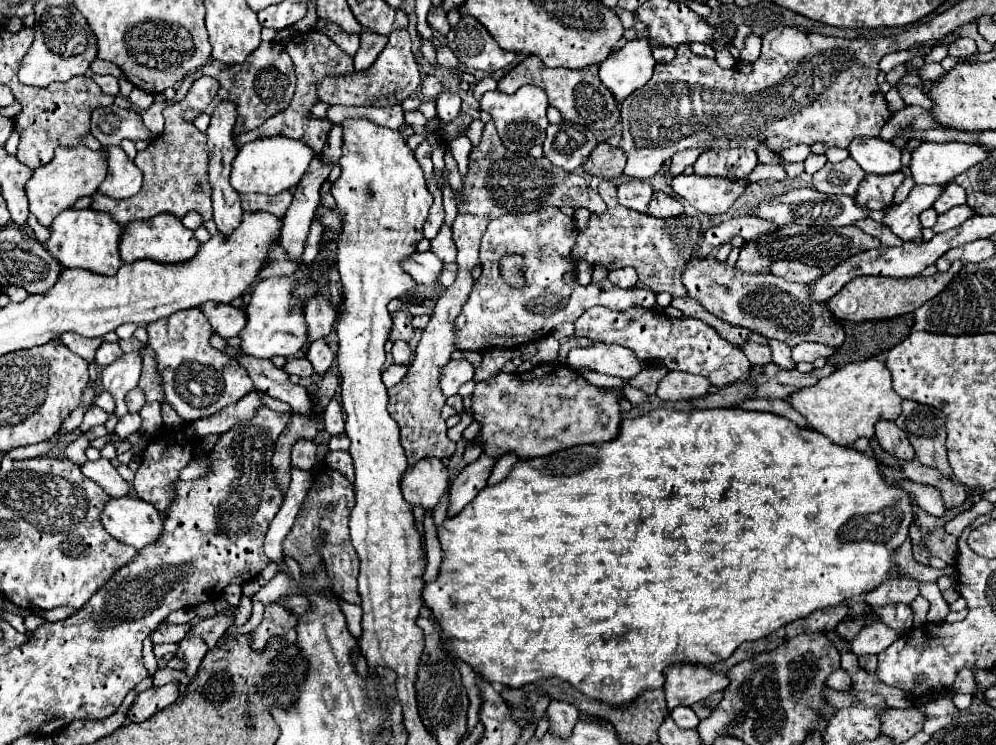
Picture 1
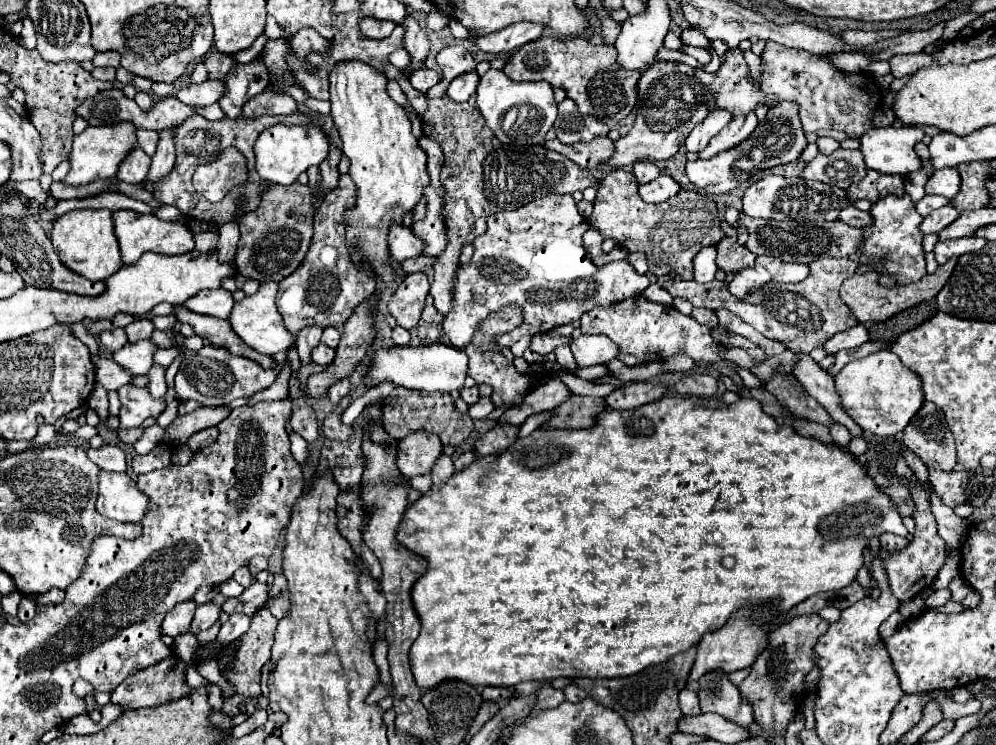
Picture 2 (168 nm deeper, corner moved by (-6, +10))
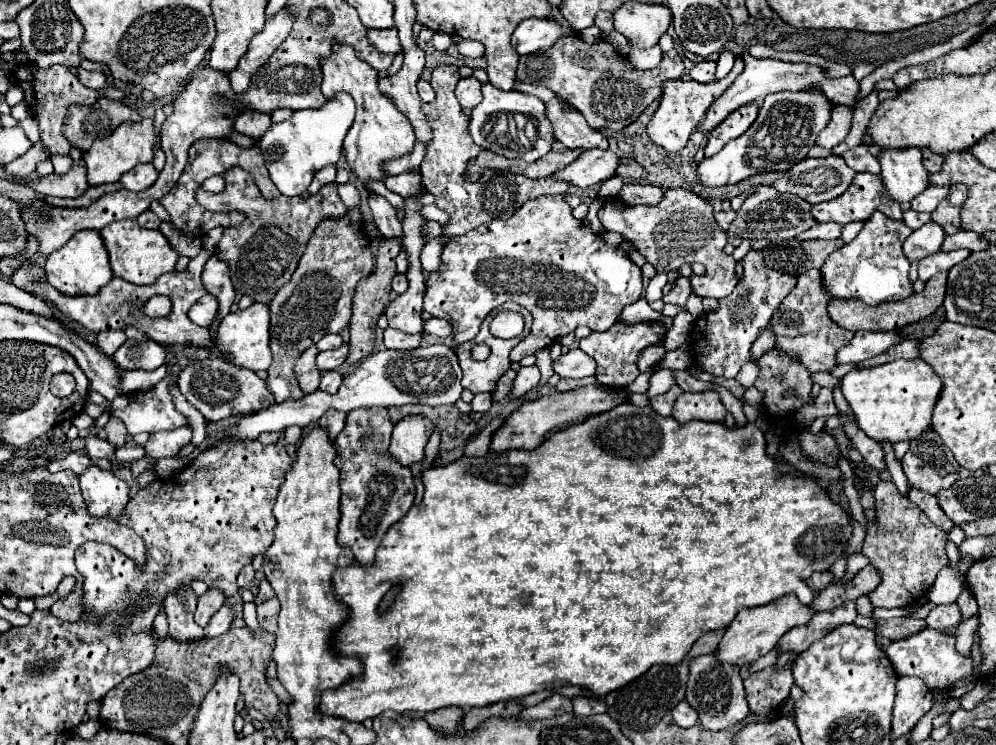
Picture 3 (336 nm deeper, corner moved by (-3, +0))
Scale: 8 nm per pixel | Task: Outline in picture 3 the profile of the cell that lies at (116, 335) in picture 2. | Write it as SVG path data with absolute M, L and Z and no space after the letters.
M102 331L102 333L98 333L98 337L96 337L98 347L100 347L108 357L112 357L124 341L126 341L124 331Z

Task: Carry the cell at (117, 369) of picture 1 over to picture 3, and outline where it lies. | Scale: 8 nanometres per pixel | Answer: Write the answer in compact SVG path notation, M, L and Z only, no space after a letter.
M148 337L144 341L126 339L126 343L114 353L112 359L118 363L120 369L148 369L150 371L166 363L166 347Z

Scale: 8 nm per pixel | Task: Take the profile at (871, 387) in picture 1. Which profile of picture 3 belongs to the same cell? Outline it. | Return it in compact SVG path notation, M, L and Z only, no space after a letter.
M896 359L872 369L856 369L842 379L842 393L848 399L860 429L876 441L912 441L932 425L932 409L940 399L942 381L922 359Z

